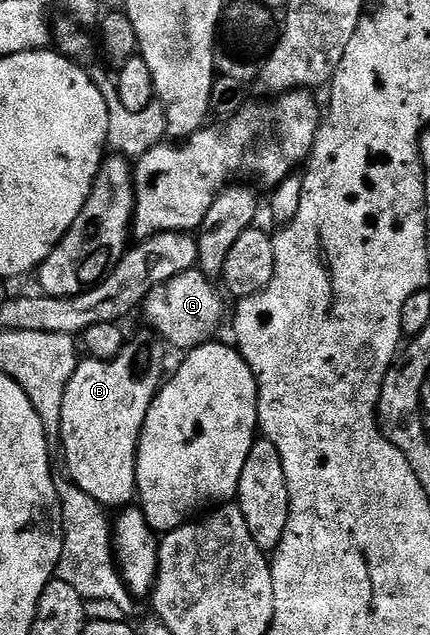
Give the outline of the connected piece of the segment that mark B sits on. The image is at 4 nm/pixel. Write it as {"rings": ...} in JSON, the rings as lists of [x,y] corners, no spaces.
{"rings":[[[148,333],[145,334],[139,335],[134,342],[133,339],[126,341],[119,356],[111,360],[86,357],[78,361],[75,372],[63,392],[59,441],[61,450],[65,453],[65,466],[69,469],[68,477],[103,508],[128,507],[137,493],[137,445],[153,397],[163,385],[161,369],[165,366],[166,350],[160,341],[154,340]]]}

